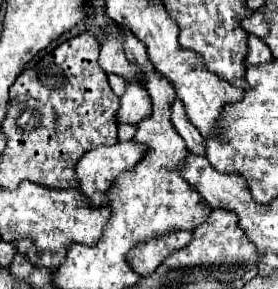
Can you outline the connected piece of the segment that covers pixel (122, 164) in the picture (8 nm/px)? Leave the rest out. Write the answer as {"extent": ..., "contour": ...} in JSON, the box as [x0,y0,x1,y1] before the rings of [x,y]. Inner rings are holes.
{"extent":[74,142,142,206],"contour":[[[116,142],[112,146],[98,146],[88,150],[74,166],[78,190],[90,200],[90,206],[106,204],[106,190],[114,178],[138,164],[142,158],[142,144],[136,142]]]}

